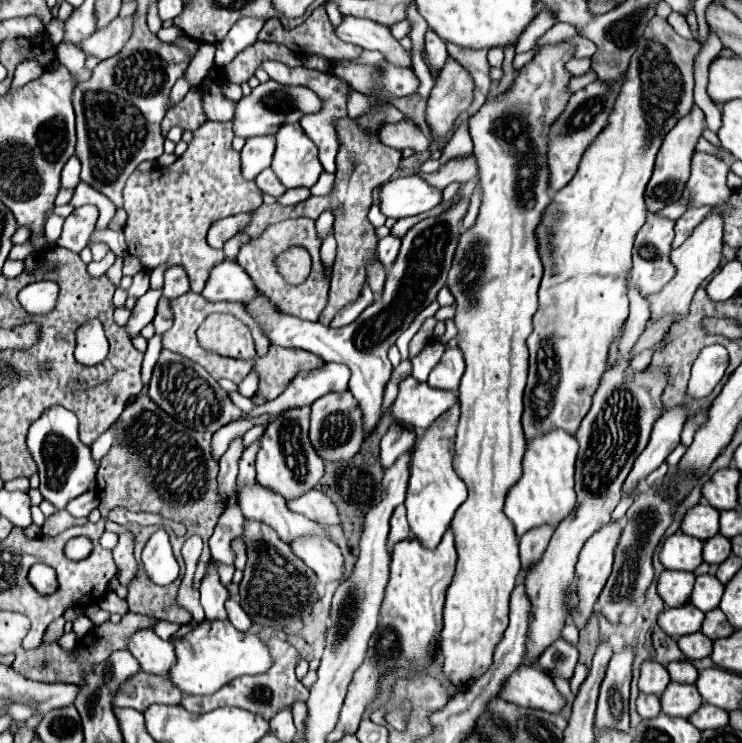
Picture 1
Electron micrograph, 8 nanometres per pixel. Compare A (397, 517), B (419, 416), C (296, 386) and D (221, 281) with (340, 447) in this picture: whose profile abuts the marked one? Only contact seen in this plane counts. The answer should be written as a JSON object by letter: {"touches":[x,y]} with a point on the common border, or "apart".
{"A":"apart","B":"apart","C":{"touches":[327,393]},"D":{"touches":[360,409]}}

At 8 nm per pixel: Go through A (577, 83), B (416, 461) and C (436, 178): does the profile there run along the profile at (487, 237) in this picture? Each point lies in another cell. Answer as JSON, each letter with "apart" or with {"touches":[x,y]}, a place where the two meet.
{"A":{"touches":[566,87]},"B":{"touches":[452,462]},"C":{"touches":[476,165]}}

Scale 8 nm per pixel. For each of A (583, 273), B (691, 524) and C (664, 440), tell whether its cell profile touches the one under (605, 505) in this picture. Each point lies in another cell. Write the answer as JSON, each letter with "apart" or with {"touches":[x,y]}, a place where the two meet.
{"A":{"touches":[591,402]},"B":"apart","C":{"touches":[639,453]}}

